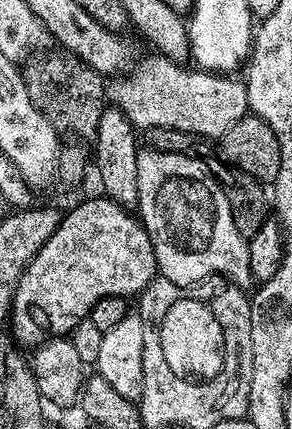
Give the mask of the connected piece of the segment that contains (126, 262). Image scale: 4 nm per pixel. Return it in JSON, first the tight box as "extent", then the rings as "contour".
{"extent":[94,195,159,301],"contour":[[[105,195],[94,196],[98,204],[94,204],[94,301],[100,298],[117,298],[117,296],[137,297],[159,275],[156,254],[152,250],[150,236],[146,227],[137,215],[125,212],[117,199],[112,198],[108,204],[102,204]]]}

